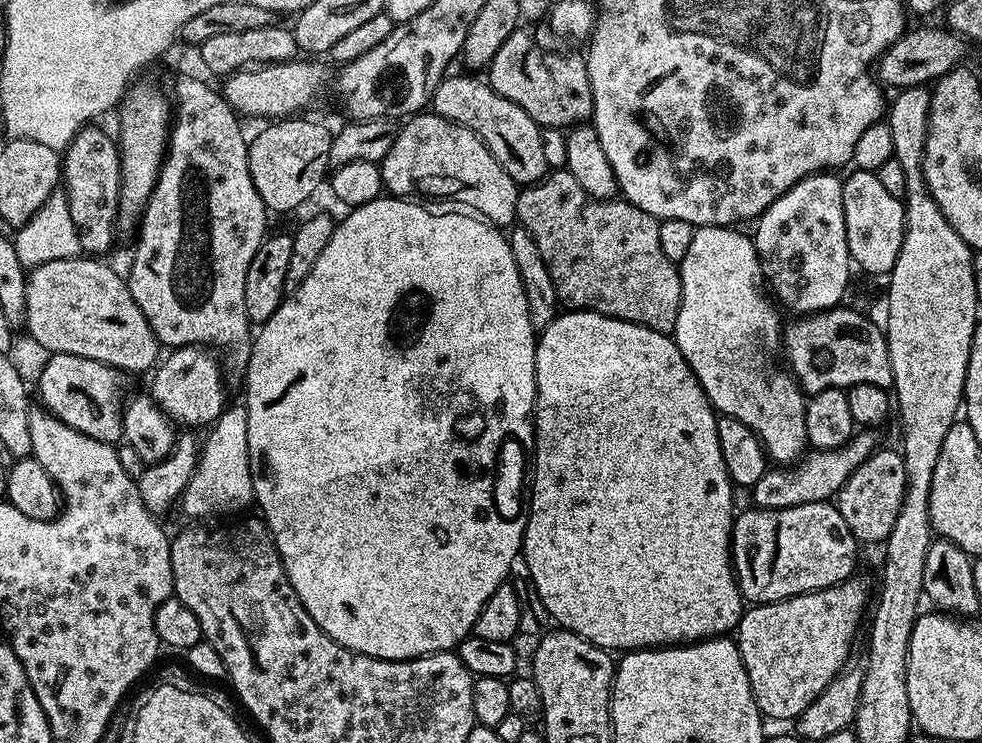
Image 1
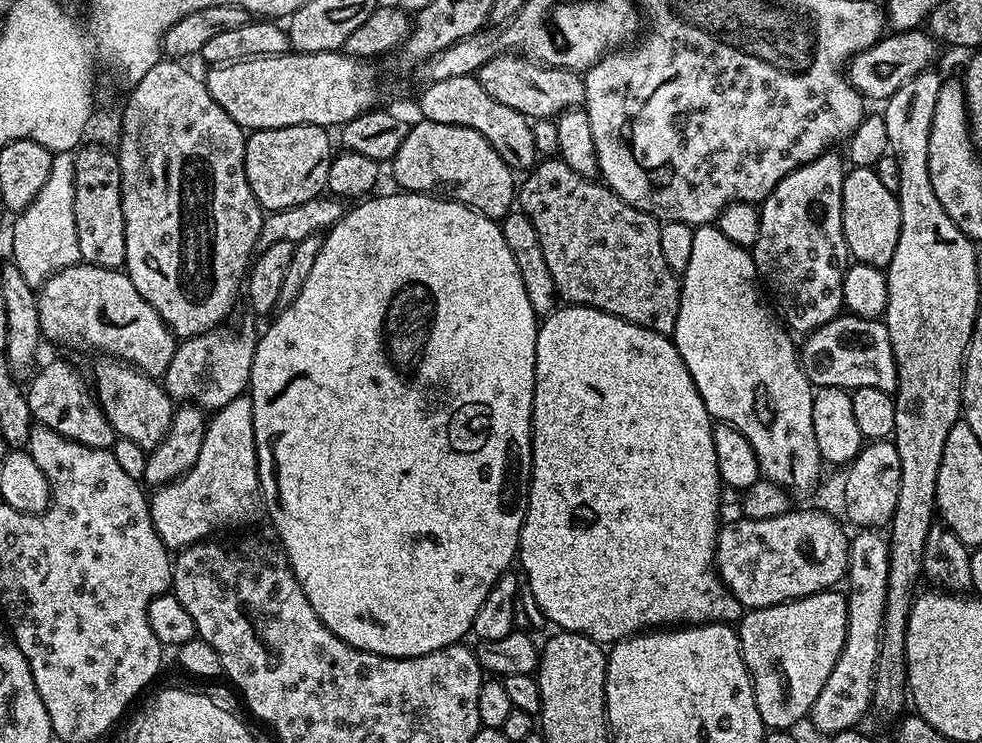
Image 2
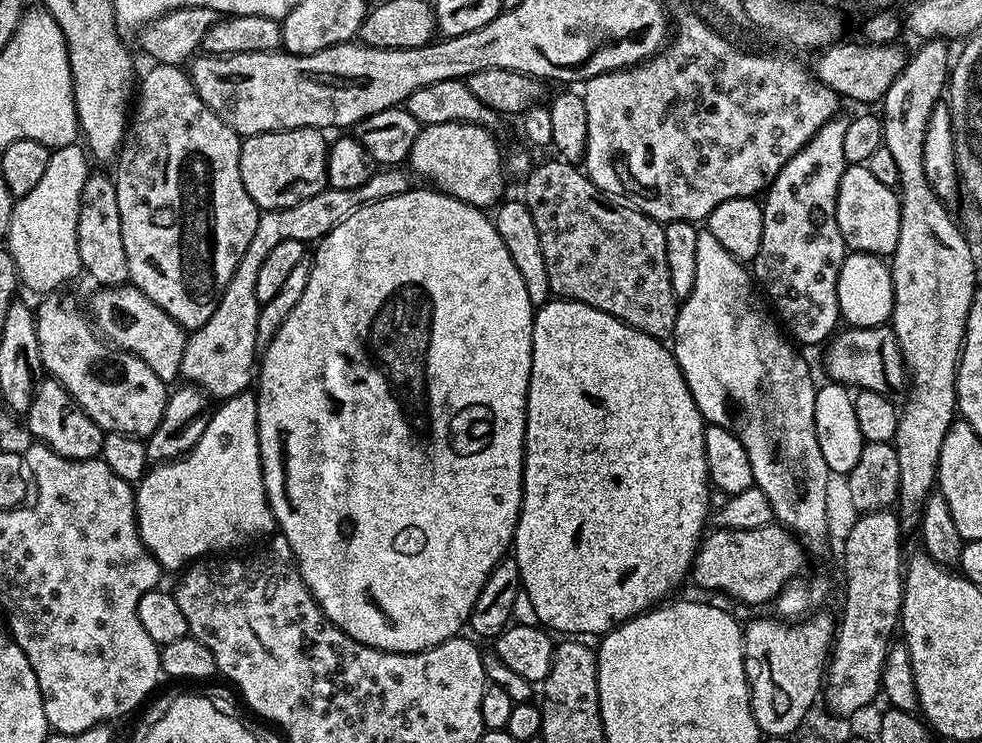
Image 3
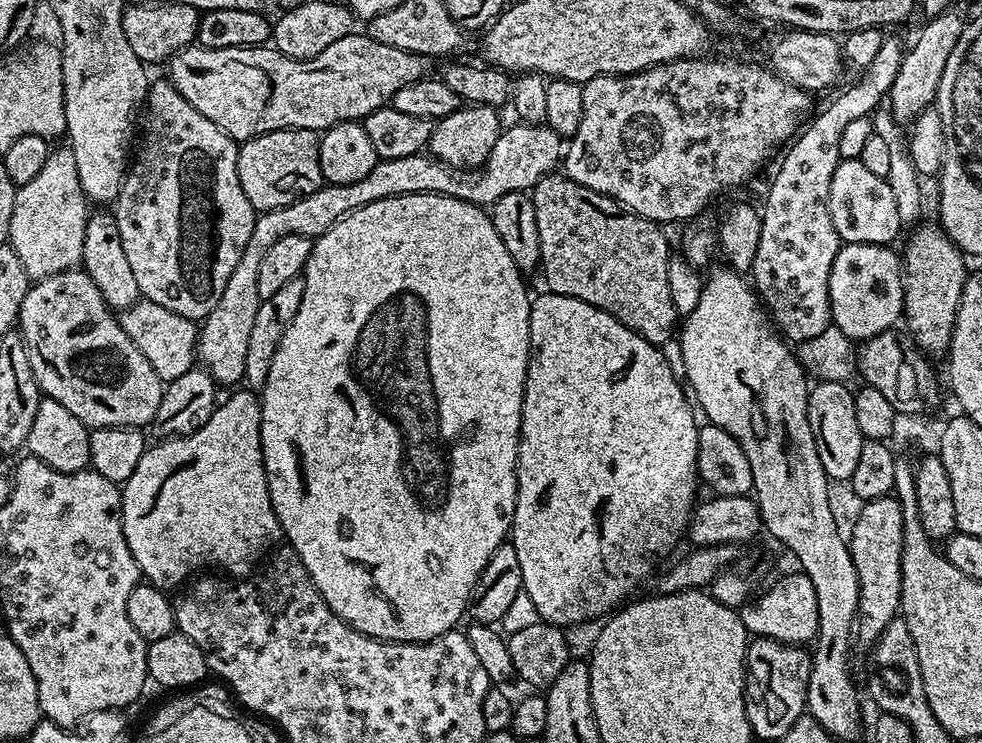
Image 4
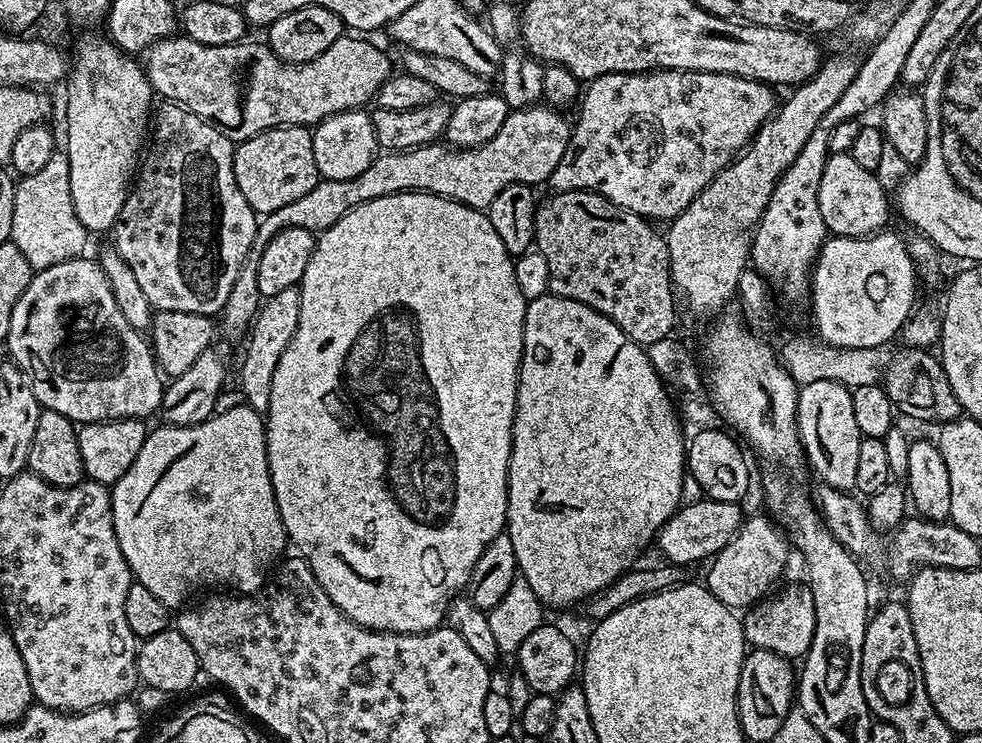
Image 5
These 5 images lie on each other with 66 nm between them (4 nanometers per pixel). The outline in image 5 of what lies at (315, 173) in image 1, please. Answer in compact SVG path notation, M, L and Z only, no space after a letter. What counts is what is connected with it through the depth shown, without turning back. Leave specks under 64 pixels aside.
M304 126L271 128L262 134L241 140L232 153L234 162L234 182L242 190L242 198L258 214L267 214L281 206L302 198L322 179L318 162L314 162L314 142L312 133Z

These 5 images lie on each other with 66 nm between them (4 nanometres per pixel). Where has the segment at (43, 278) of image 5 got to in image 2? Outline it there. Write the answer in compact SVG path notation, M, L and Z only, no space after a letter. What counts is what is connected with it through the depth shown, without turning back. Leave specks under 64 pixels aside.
M115 358L97 360L100 361L93 366L90 380L94 385L94 395L100 401L113 432L117 437L138 442L138 446L145 450L159 446L171 428L174 411L174 401L165 392L163 383Z

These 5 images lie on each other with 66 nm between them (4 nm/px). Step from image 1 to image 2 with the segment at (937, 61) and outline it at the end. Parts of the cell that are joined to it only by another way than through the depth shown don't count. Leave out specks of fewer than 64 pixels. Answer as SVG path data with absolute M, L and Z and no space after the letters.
M917 30L914 32L892 32L881 36L880 41L874 46L870 46L866 50L862 50L853 56L846 65L846 75L853 88L860 91L861 96L869 101L880 100L879 102L887 102L898 90L898 86L902 86L910 78L914 78L918 74L929 71L933 67L932 64L936 60L937 41L933 39L927 31Z

